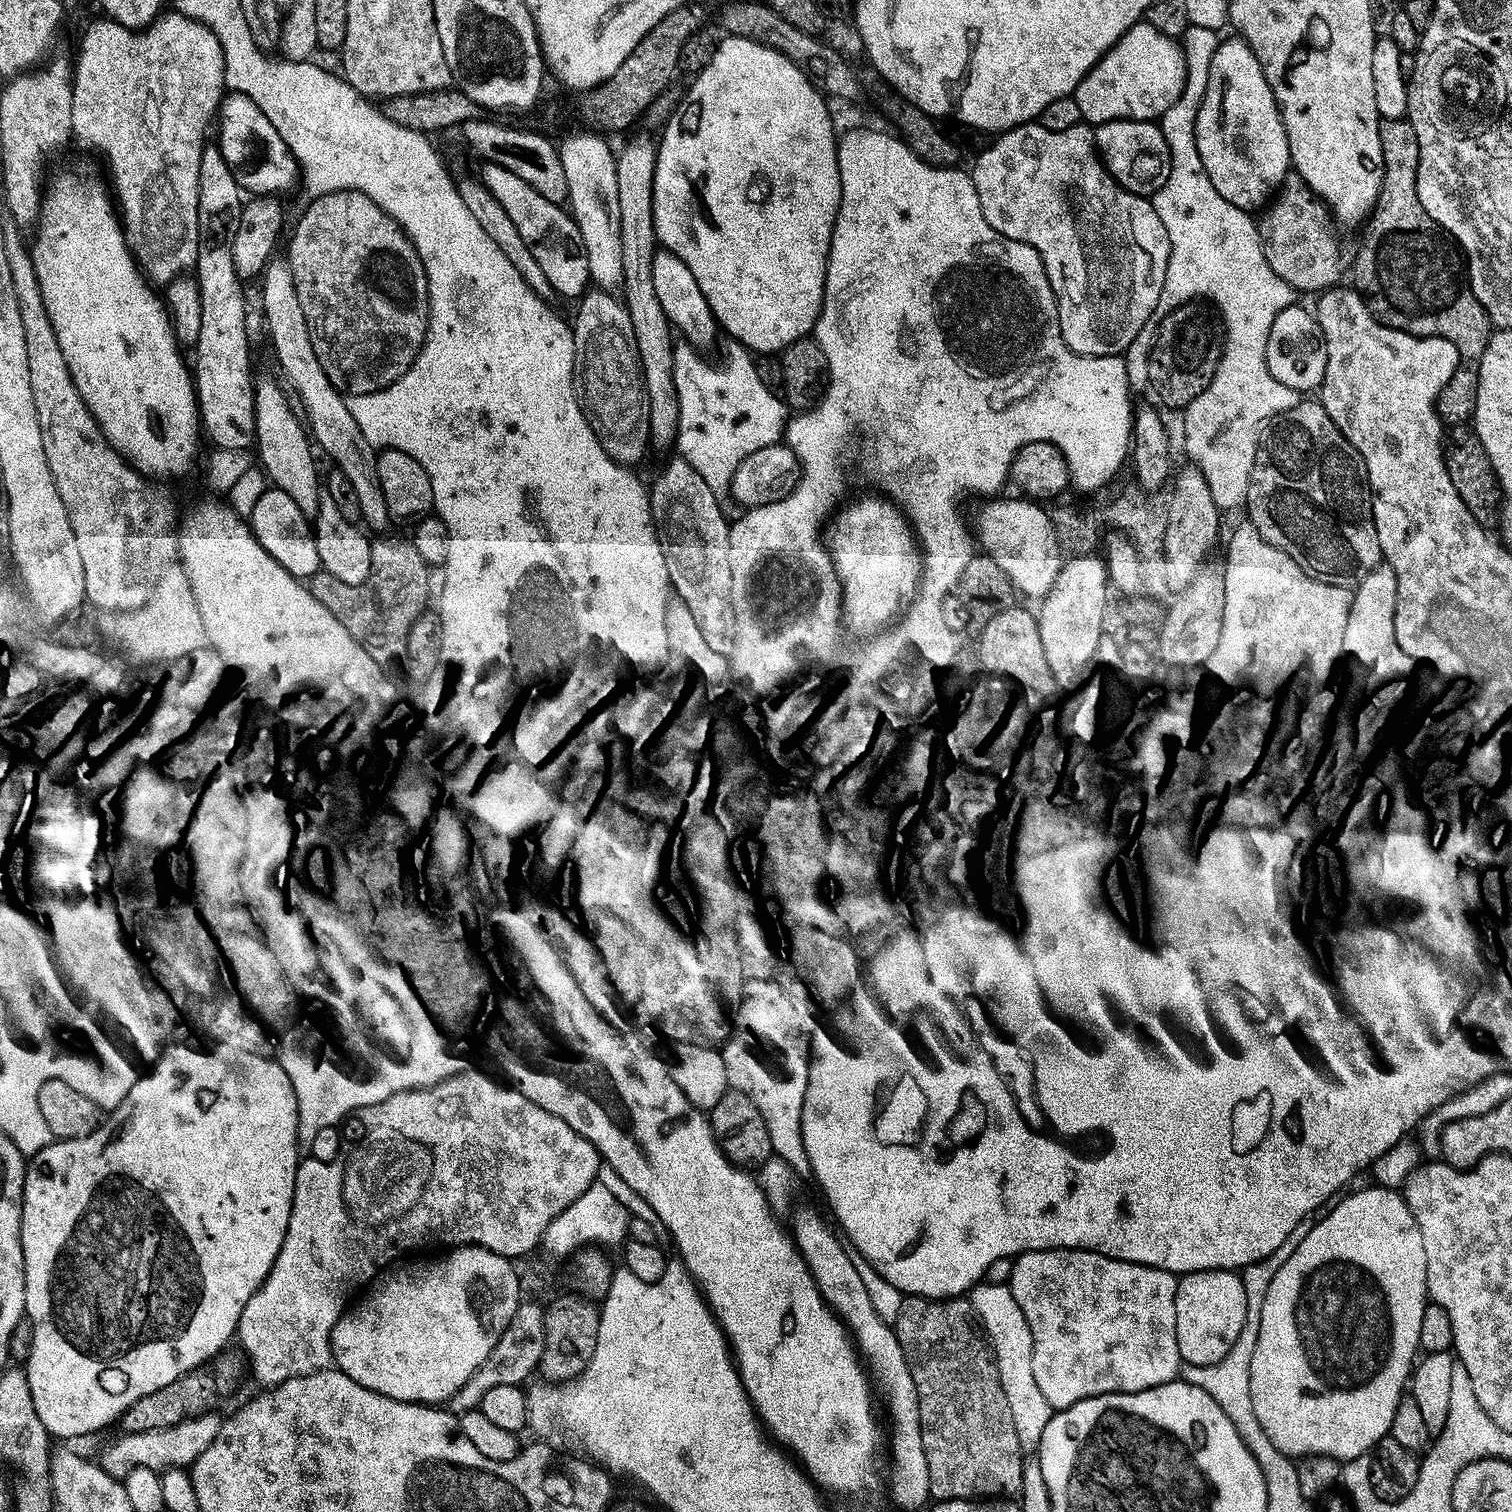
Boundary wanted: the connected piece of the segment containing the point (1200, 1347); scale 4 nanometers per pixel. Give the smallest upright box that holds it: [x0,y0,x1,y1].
[1174,1268,1246,1366]

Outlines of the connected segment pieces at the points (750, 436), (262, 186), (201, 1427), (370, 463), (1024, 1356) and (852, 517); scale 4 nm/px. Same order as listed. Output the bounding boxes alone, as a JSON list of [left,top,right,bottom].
[[672,342,790,490],[218,92,298,194],[102,1410,222,1478],[259,259,390,534],[971,1283,1054,1450],[824,496,922,638]]

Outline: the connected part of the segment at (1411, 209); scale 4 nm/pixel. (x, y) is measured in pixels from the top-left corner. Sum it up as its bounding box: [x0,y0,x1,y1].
[1351,118,1494,426]

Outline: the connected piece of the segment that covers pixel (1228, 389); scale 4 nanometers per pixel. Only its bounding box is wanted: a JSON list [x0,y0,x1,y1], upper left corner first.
[1123,24,1302,510]

